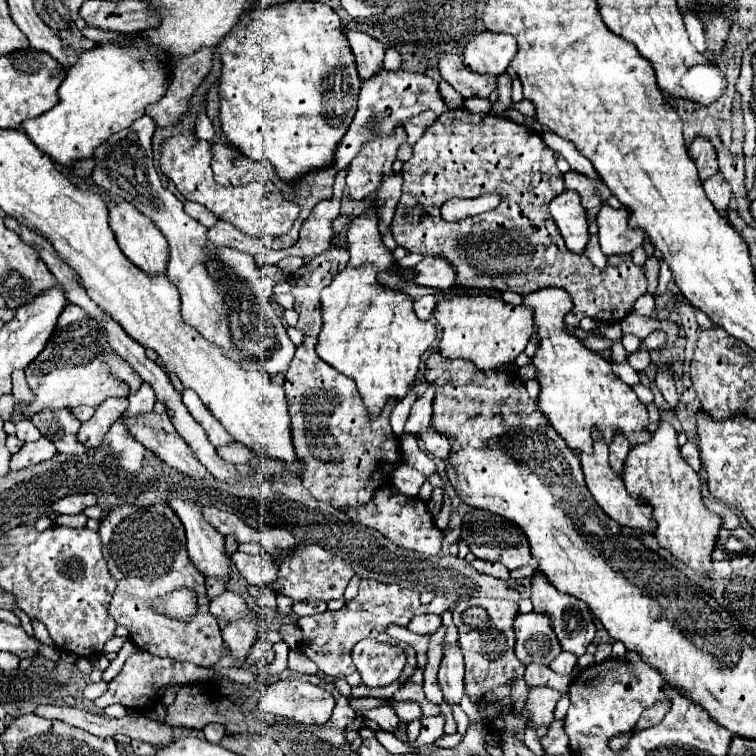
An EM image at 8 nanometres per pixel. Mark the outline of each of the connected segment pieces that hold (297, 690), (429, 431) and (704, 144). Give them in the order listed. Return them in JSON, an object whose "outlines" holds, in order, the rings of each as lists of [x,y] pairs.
{"outlines":[[[[279,680],[263,692],[261,708],[269,714],[289,718],[297,724],[325,724],[335,700],[329,690],[305,680]]],[[[431,426],[425,428],[419,438],[425,442],[425,448],[431,456],[439,458],[439,460],[447,460],[449,456],[449,440],[445,436],[441,436],[439,432],[435,432]]],[[[697,138],[691,146],[689,146],[689,154],[695,160],[695,166],[699,170],[699,180],[707,180],[713,174],[717,174],[717,158],[715,158],[715,150],[713,146],[705,140],[705,138]]]]}

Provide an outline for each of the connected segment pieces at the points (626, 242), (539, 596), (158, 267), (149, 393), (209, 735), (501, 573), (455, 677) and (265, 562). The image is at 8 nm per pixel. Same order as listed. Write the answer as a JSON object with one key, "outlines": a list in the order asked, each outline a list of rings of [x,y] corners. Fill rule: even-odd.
{"outlines":[[[[603,204],[597,214],[597,224],[599,242],[605,256],[631,254],[645,240],[639,230],[631,230],[631,226],[627,226],[627,210],[623,208],[615,210],[609,204]]],[[[535,574],[533,576],[533,586],[531,586],[531,600],[533,600],[533,610],[539,614],[545,614],[551,620],[553,632],[559,638],[561,650],[565,652],[573,652],[575,656],[581,656],[587,652],[587,646],[593,642],[595,638],[595,624],[591,620],[591,612],[587,608],[587,604],[583,600],[577,600],[569,594],[563,594],[559,590],[555,590],[549,580],[543,574]]],[[[127,202],[117,204],[109,212],[109,218],[111,218],[111,228],[115,232],[117,244],[121,246],[121,252],[135,266],[139,266],[141,270],[145,270],[147,274],[151,274],[151,276],[165,274],[165,270],[167,270],[167,240],[165,240],[165,236],[159,230],[155,230],[155,226],[151,224],[151,220],[147,216],[143,216],[139,210],[135,210]]],[[[143,382],[141,390],[133,396],[129,396],[129,408],[125,412],[125,416],[133,416],[133,414],[143,414],[143,412],[151,412],[155,404],[155,392],[151,388],[151,384]]],[[[211,724],[211,726],[205,726],[205,728],[203,728],[203,734],[205,734],[205,738],[207,738],[209,742],[219,744],[219,742],[221,742],[219,738],[223,738],[223,736],[225,736],[225,730],[223,730],[223,726]]],[[[473,560],[471,566],[473,566],[477,572],[481,572],[481,574],[489,574],[489,576],[495,576],[495,578],[501,578],[501,580],[509,580],[509,570],[507,570],[501,562]]],[[[445,646],[443,648],[443,660],[439,666],[439,686],[443,690],[445,702],[461,702],[463,698],[463,654],[461,646]]],[[[233,552],[229,558],[249,584],[257,584],[257,586],[271,584],[277,576],[277,568],[271,562],[271,556],[265,554],[265,552],[261,552],[257,556],[243,554],[243,552]]]]}

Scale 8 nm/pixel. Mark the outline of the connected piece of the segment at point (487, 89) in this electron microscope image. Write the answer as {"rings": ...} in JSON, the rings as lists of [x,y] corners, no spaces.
{"rings":[[[441,54],[439,70],[441,78],[445,78],[465,98],[489,98],[489,94],[497,88],[495,76],[485,78],[483,74],[469,72],[457,54]]]}

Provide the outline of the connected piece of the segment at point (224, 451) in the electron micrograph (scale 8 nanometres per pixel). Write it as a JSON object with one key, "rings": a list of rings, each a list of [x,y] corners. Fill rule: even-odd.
{"rings":[[[231,442],[231,446],[221,446],[221,448],[217,448],[217,454],[219,454],[223,460],[231,462],[231,464],[253,464],[253,460],[255,460],[253,452],[251,452],[247,446],[239,444],[239,442]]]}

